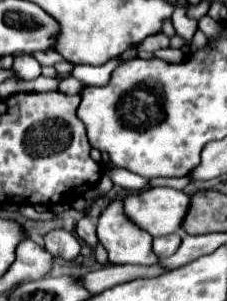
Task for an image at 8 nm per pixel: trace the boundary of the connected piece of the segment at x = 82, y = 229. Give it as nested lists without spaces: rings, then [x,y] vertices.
[[[85,215],[79,223],[77,223],[77,227],[75,227],[75,235],[85,243],[85,245],[89,245],[91,249],[95,249],[97,247],[97,235],[95,235],[95,223]]]

